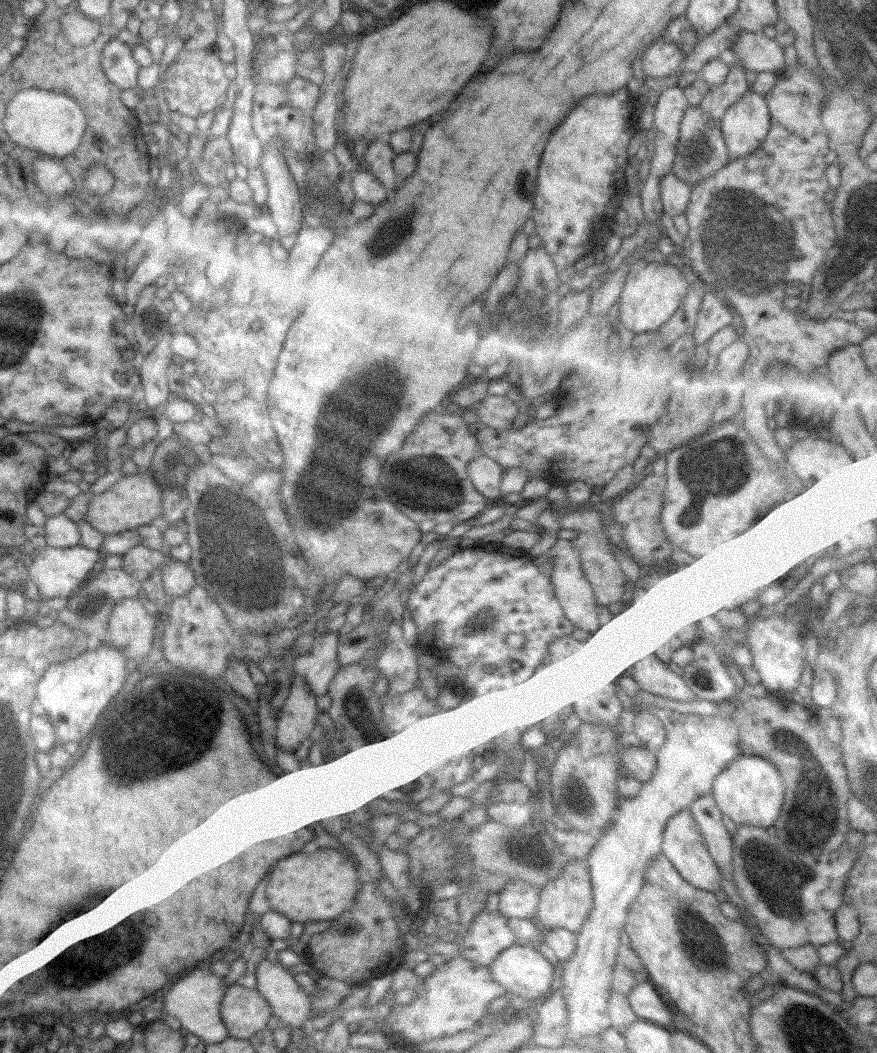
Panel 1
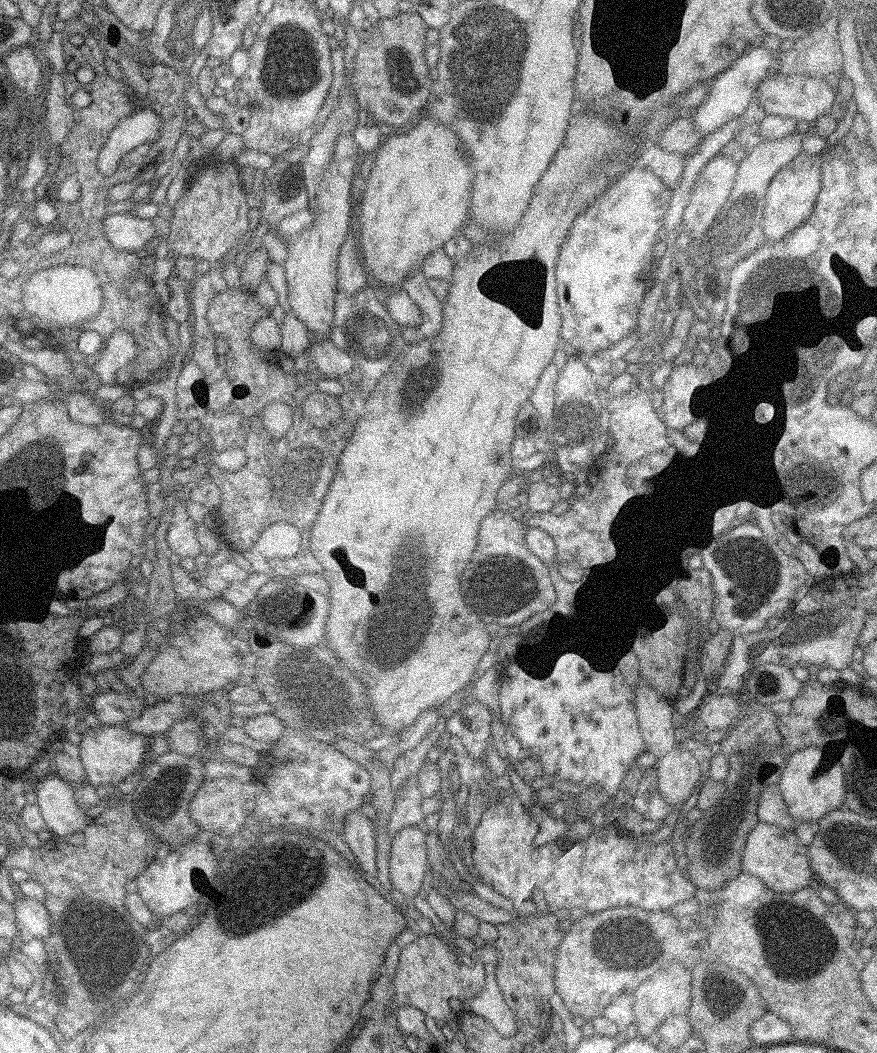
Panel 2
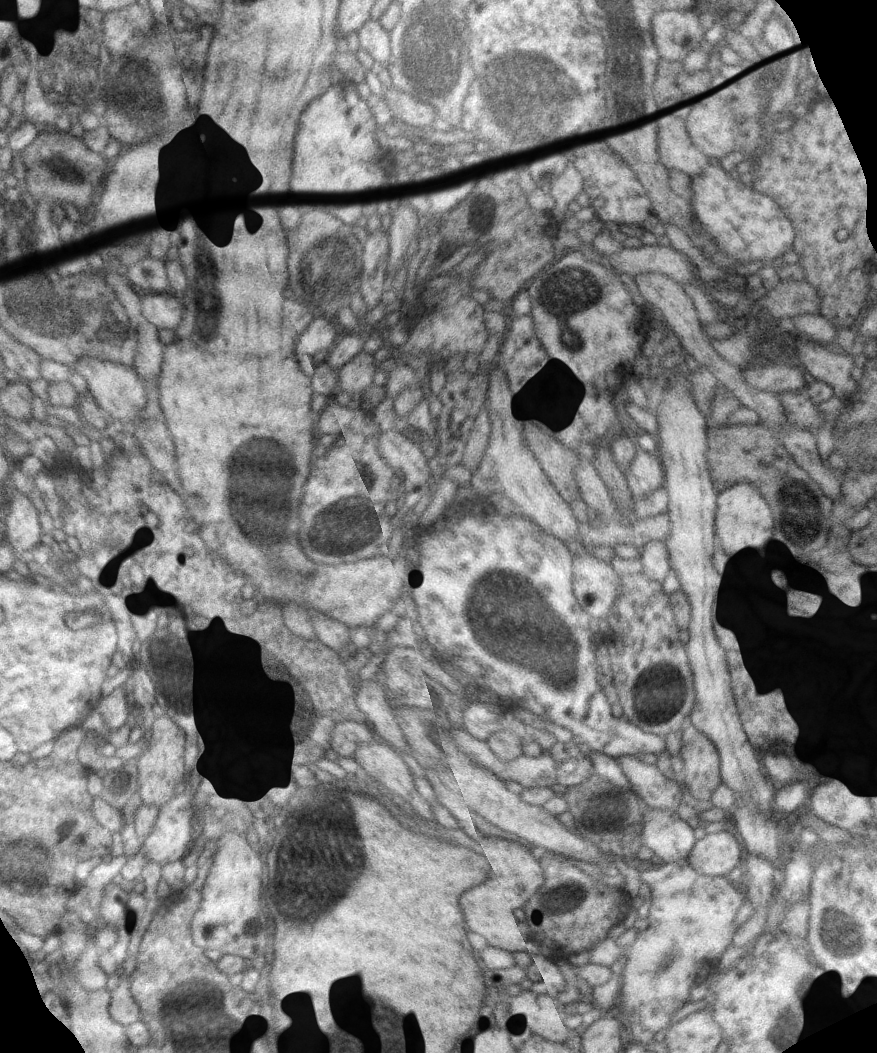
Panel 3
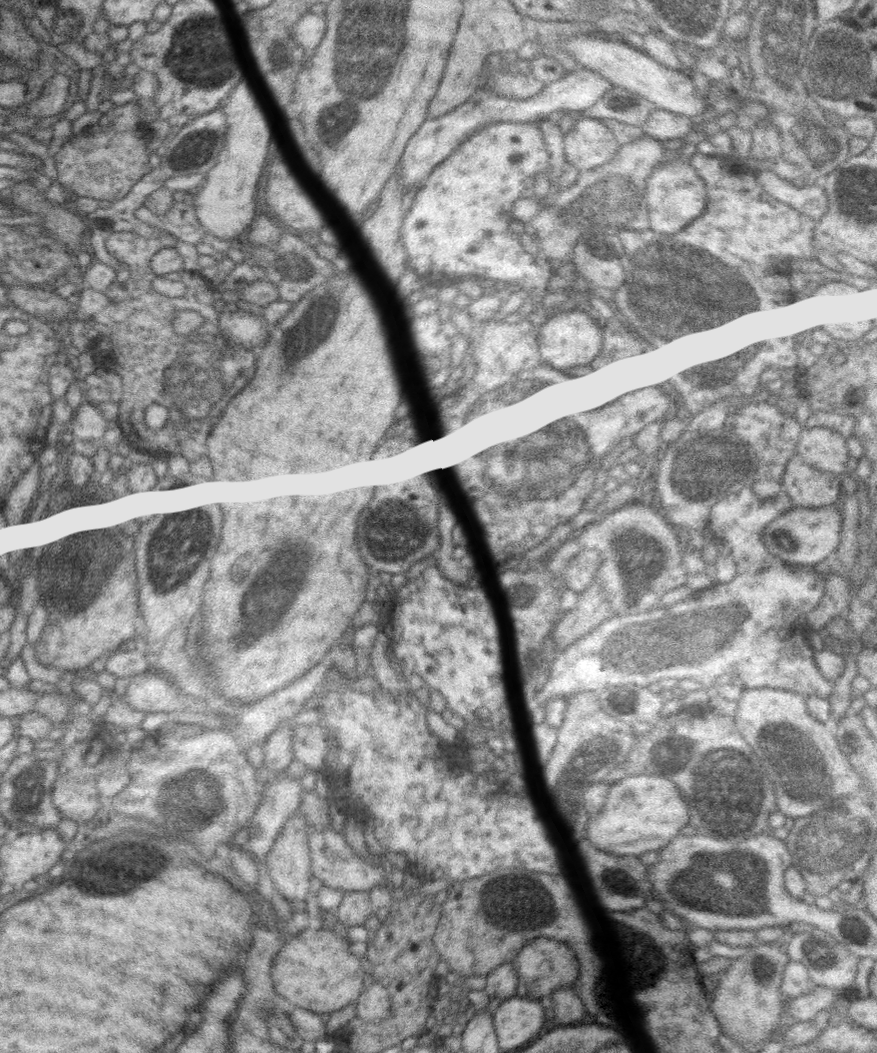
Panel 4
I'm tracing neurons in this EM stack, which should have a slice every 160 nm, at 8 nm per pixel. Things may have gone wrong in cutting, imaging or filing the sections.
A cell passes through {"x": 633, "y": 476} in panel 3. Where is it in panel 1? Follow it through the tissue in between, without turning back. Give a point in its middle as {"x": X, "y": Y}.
{"x": 708, "y": 679}

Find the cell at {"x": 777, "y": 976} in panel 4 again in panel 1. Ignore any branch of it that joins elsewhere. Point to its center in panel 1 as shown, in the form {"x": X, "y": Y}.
{"x": 807, "y": 1046}

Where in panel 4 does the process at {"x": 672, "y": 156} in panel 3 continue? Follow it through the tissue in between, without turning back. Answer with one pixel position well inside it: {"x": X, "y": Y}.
{"x": 807, "y": 487}

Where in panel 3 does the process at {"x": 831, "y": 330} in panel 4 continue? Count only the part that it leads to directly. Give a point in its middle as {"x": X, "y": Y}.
{"x": 676, "y": 34}

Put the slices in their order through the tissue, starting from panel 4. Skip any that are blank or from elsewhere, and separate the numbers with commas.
4, 2, 1, 3

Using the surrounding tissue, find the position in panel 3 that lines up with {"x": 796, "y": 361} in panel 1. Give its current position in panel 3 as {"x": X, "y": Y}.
{"x": 633, "y": 170}

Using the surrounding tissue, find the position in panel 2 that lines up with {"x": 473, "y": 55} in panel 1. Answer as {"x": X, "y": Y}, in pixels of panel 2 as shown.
{"x": 482, "y": 164}

